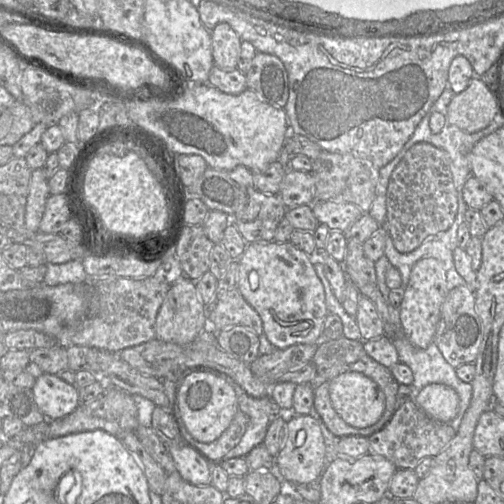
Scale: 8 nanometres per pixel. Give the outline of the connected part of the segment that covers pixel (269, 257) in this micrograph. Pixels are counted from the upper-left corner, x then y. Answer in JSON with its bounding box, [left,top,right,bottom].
[237,242,326,348]

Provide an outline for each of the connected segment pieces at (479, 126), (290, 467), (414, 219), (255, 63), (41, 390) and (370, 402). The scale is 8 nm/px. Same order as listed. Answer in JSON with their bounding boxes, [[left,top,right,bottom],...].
[[446,77,501,133],[274,415,326,486],[382,144,459,253],[245,52,289,109],[32,374,80,420],[328,372,385,428]]

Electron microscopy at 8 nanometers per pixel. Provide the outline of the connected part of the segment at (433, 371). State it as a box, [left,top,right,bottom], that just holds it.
[386,301,472,431]

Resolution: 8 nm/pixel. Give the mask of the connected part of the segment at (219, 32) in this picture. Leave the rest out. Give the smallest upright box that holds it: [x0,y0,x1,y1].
[211,24,242,70]

